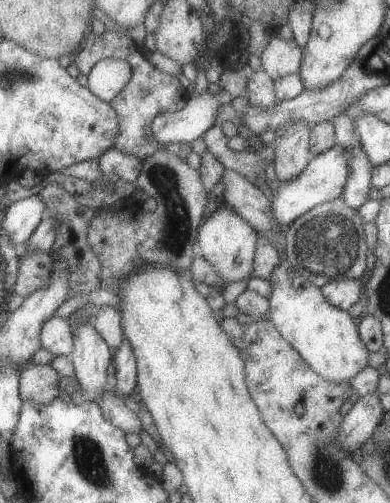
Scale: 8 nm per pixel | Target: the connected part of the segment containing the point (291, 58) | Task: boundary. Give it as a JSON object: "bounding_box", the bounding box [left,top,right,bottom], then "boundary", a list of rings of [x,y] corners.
{"bounding_box":[259,35,303,80],"boundary":[[[277,35],[271,36],[269,44],[259,56],[267,75],[276,80],[299,72],[303,52],[295,41],[287,41]]]}

